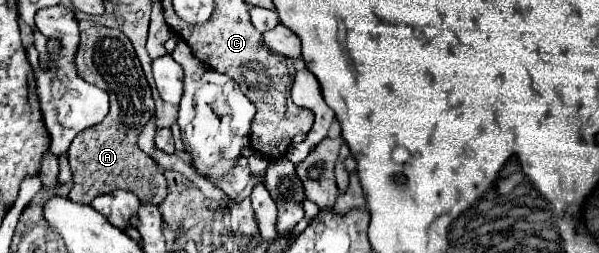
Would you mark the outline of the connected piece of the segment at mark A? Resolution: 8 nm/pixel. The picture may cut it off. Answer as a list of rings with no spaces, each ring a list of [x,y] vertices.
[[[82,20],[80,32],[82,40],[76,54],[78,74],[82,74],[86,82],[108,92],[110,112],[98,126],[78,134],[70,146],[68,160],[74,174],[70,200],[76,204],[90,204],[94,196],[122,188],[134,192],[144,204],[160,204],[166,198],[166,178],[158,170],[158,164],[136,144],[142,126],[156,110],[132,42],[118,28],[108,28],[94,20]]]

